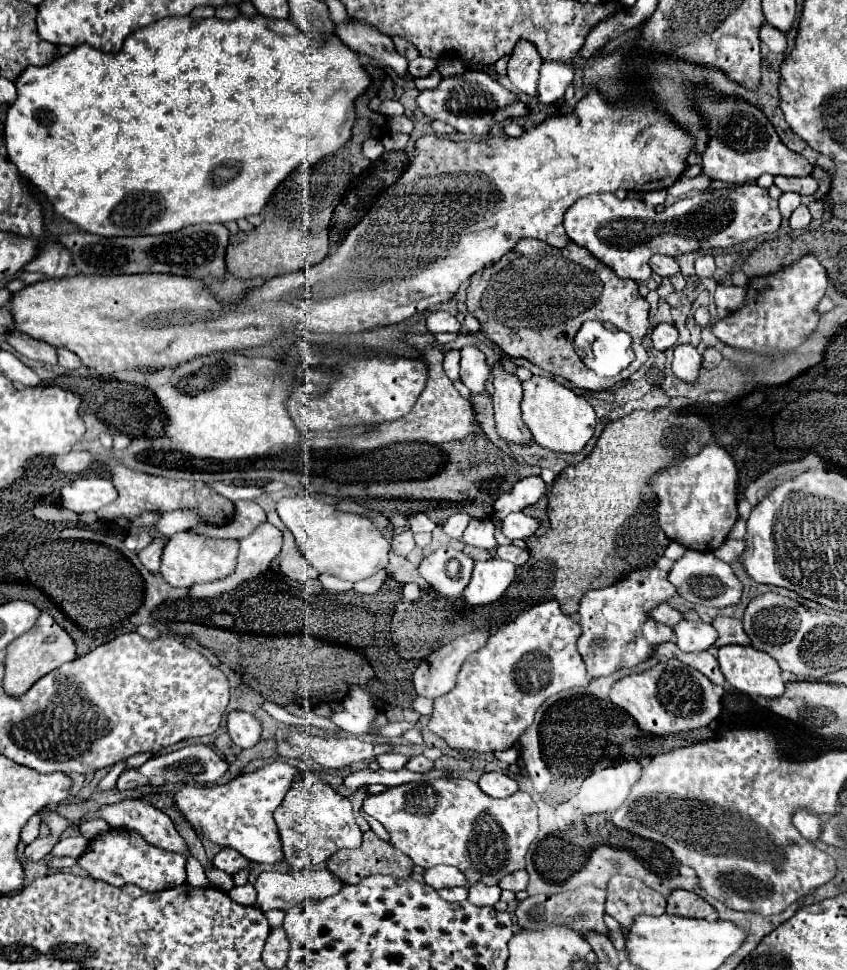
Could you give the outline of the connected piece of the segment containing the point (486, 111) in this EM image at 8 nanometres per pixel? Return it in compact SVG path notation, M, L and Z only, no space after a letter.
M465 70L461 76L441 80L439 86L433 90L419 92L417 106L425 116L433 120L443 120L455 130L475 136L487 136L495 122L499 124L507 118L519 118L519 102L515 100L515 94L507 92L499 82L489 78L489 74L477 70Z

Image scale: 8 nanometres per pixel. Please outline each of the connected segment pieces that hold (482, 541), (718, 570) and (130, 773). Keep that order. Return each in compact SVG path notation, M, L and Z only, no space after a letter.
M473 518L469 522L469 526L465 528L461 540L465 544L471 544L471 546L479 546L479 548L487 548L487 550L493 550L497 546L495 542L495 536L493 536L493 524L491 520L477 520Z
M687 550L685 556L673 564L669 572L669 582L677 586L679 596L685 598L687 602L699 604L699 606L713 606L713 608L735 606L743 592L743 586L739 578L733 574L729 564L721 562L711 552L697 552L697 550Z
M193 744L193 746L185 746L181 750L175 750L171 754L163 754L157 758L147 760L143 766L133 768L133 770L125 770L119 780L117 780L117 790L133 790L137 786L181 786L181 784L207 784L207 782L215 782L217 778L221 778L227 770L227 762L221 760L215 750L211 746L205 744Z

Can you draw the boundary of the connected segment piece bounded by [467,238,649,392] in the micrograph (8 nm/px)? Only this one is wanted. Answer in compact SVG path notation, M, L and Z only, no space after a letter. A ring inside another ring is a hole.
M529 238L517 242L517 246L499 262L471 276L471 284L467 288L467 310L479 320L481 334L493 344L497 344L507 356L527 358L537 368L553 376L561 376L573 386L591 392L609 390L613 384L627 380L647 360L647 352L641 340L649 330L649 302L639 294L637 282L619 278L609 266L605 266L601 260L589 254L589 250L585 250L583 246L575 246L575 242L569 242L565 248L553 248L541 240ZM585 320L607 320L617 328L629 332L635 359L619 375L608 379L599 378L597 374L593 374L593 370L585 368L581 358L577 358L573 350L573 336Z

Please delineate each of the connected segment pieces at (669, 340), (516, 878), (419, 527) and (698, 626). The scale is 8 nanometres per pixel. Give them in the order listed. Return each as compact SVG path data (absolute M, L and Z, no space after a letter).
M657 324L657 326L653 328L653 334L651 334L653 348L665 352L667 348L675 346L677 336L679 336L679 334L677 334L677 328L675 328L673 324Z
M519 870L519 872L513 872L513 874L505 876L505 878L501 878L499 888L501 888L501 890L519 892L519 890L525 890L525 888L527 888L527 880L529 880L527 872L525 872L525 870Z
M413 514L413 516L409 516L409 530L413 534L417 534L417 532L433 532L435 526L437 524L431 522L425 514Z
M683 620L675 628L675 644L683 652L701 652L709 650L717 640L717 630L711 624L695 622L695 620Z

